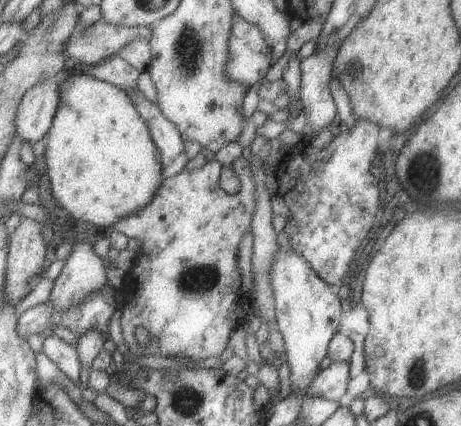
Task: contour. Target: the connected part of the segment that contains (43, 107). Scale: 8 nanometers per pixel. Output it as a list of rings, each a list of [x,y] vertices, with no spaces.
[[[61,77],[40,82],[26,93],[16,112],[17,133],[23,142],[33,145],[49,134],[60,108],[60,81]]]

